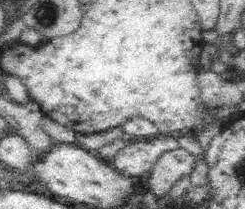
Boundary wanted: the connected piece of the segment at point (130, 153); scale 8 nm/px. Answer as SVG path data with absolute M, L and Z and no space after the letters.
M160 139L146 142L128 140L124 148L107 154L108 161L126 176L145 178L160 155L166 152Z

